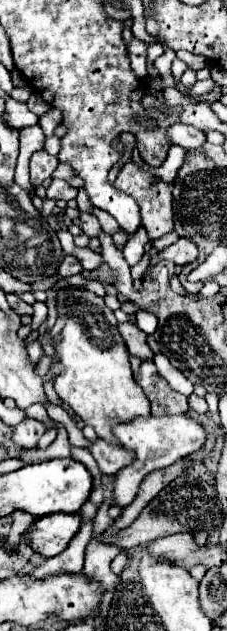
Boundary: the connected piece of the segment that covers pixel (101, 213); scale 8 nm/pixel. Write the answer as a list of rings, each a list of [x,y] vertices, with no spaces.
[[[94,207],[91,213],[97,217],[104,232],[111,235],[116,232],[123,232],[123,229],[120,228],[116,220],[108,212]]]

